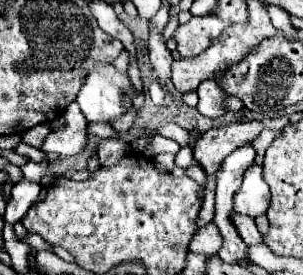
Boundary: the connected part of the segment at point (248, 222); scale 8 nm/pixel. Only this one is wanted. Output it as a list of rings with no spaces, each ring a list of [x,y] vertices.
[[[232,213],[232,223],[238,231],[238,235],[242,237],[242,241],[246,245],[252,245],[252,243],[262,243],[262,235],[258,233],[256,229],[256,223],[252,217],[246,217],[246,215],[240,215],[240,213]]]

